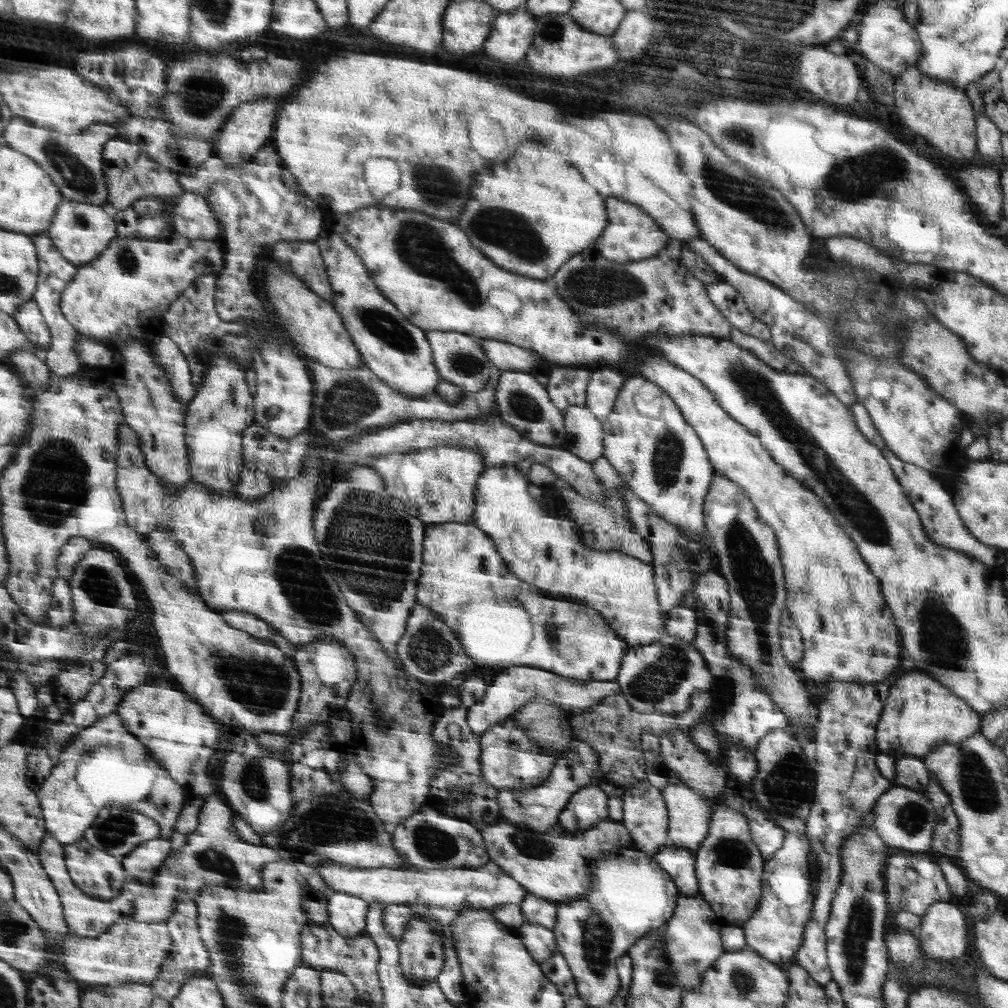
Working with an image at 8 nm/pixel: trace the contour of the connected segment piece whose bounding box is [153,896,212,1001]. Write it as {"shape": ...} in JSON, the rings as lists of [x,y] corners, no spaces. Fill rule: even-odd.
{"shape":[[[182,896],[177,900],[177,912],[170,918],[168,926],[170,926],[170,932],[173,934],[174,944],[168,960],[165,962],[164,970],[161,972],[161,976],[153,982],[153,987],[158,996],[170,999],[173,1001],[185,986],[185,982],[190,979],[202,976],[208,970],[210,970],[211,954],[204,942],[201,935],[201,924],[199,915],[199,904],[188,898],[188,896]]]}

